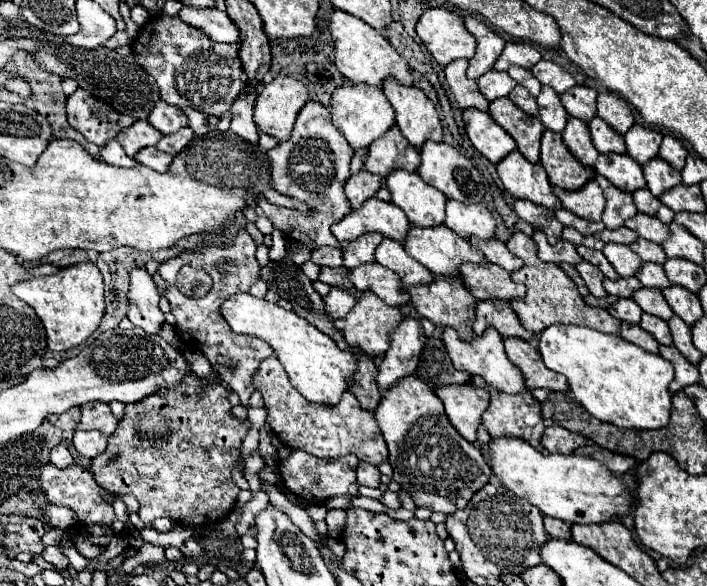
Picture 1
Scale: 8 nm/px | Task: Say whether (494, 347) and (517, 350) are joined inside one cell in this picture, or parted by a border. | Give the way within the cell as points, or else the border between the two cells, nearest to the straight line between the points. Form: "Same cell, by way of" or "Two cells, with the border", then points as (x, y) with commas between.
Two cells, with the border (503, 339), (505, 355), (508, 355), (511, 363), (516, 365), (525, 376), (527, 389)

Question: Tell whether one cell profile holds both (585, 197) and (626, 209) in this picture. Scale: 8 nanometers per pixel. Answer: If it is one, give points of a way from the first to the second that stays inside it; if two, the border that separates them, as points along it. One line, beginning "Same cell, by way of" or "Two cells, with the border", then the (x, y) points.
Two cells, with the border (594, 179), (600, 185), (600, 188), (602, 188), (605, 196), (605, 210), (602, 216), (602, 221)

